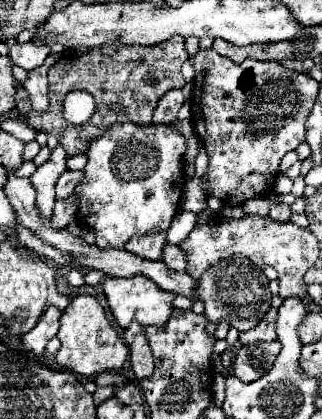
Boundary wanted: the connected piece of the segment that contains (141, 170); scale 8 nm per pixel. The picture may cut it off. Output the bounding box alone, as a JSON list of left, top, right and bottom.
[77,123,185,249]

